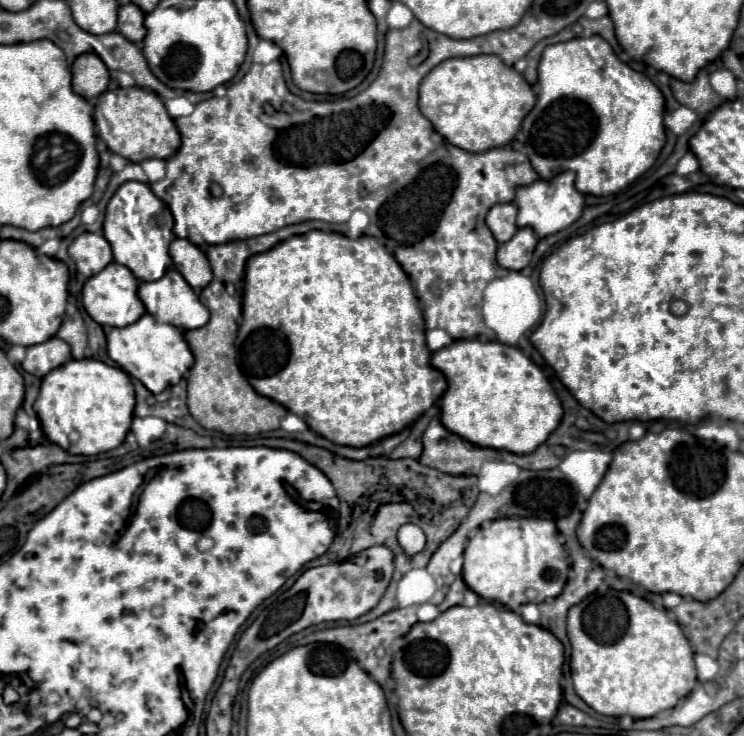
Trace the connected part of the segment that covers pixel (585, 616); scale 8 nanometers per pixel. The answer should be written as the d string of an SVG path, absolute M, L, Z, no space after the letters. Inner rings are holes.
M608 589L606 593L592 593L568 611L568 637L572 643L570 671L576 693L594 711L610 717L630 715L634 719L654 717L660 711L672 709L696 685L694 651L684 637L680 625L668 617L664 609L638 599L626 591Z

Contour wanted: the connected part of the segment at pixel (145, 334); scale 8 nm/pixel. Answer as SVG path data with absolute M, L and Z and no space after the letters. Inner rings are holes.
M144 313L136 323L108 333L108 357L124 369L128 375L144 383L148 391L162 393L166 387L180 383L182 375L194 365L194 355L184 339L184 331L170 325L158 323L150 313Z

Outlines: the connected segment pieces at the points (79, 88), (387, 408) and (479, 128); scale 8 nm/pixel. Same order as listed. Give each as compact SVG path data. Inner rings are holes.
M96 53L80 55L72 65L72 87L78 95L92 99L108 89L110 75Z
M308 231L304 235L294 235L274 249L266 253L258 253L250 257L246 267L246 285L244 285L244 321L238 331L240 341L240 369L248 383L256 389L256 393L266 395L286 407L290 413L298 415L308 423L312 431L326 437L332 443L348 445L348 447L366 447L374 441L384 437L396 435L412 425L422 413L426 413L446 391L446 377L430 365L430 349L426 347L426 327L418 297L408 281L408 275L398 265L394 255L386 251L386 247L376 241L374 237L358 237L350 239L340 233L326 233L326 231Z
M496 55L452 57L436 65L420 83L418 107L432 127L452 145L482 153L508 145L536 103L536 95L528 81L504 65Z

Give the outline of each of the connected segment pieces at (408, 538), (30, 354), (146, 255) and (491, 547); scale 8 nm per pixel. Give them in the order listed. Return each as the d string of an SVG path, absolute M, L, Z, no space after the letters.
M406 523L398 529L398 543L402 545L402 549L406 549L408 555L414 555L414 553L420 553L424 549L426 537L418 525Z
M52 337L40 345L26 347L26 357L22 361L22 369L28 371L34 377L44 377L58 365L64 365L70 361L70 345L66 345L62 339Z
M126 181L112 195L106 207L104 237L112 245L116 263L126 265L140 281L156 281L166 275L168 269L172 269L172 259L168 255L170 241L174 239L172 225L174 219L170 209L158 197L154 197L146 183Z
M504 517L480 527L464 549L462 577L486 601L498 601L516 611L524 603L558 597L568 579L570 561L554 521L537 517Z

